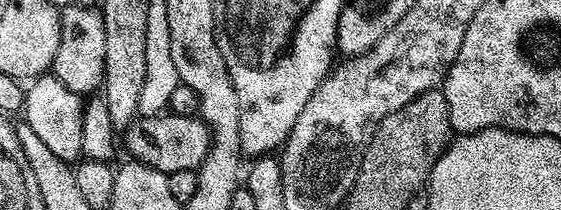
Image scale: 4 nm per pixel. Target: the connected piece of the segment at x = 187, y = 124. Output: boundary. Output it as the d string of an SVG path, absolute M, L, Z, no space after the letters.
M170 112L160 116L138 116L124 127L123 146L129 149L128 157L132 161L142 162L159 172L176 176L184 170L196 171L201 165L209 151L209 128L197 116L187 117Z

